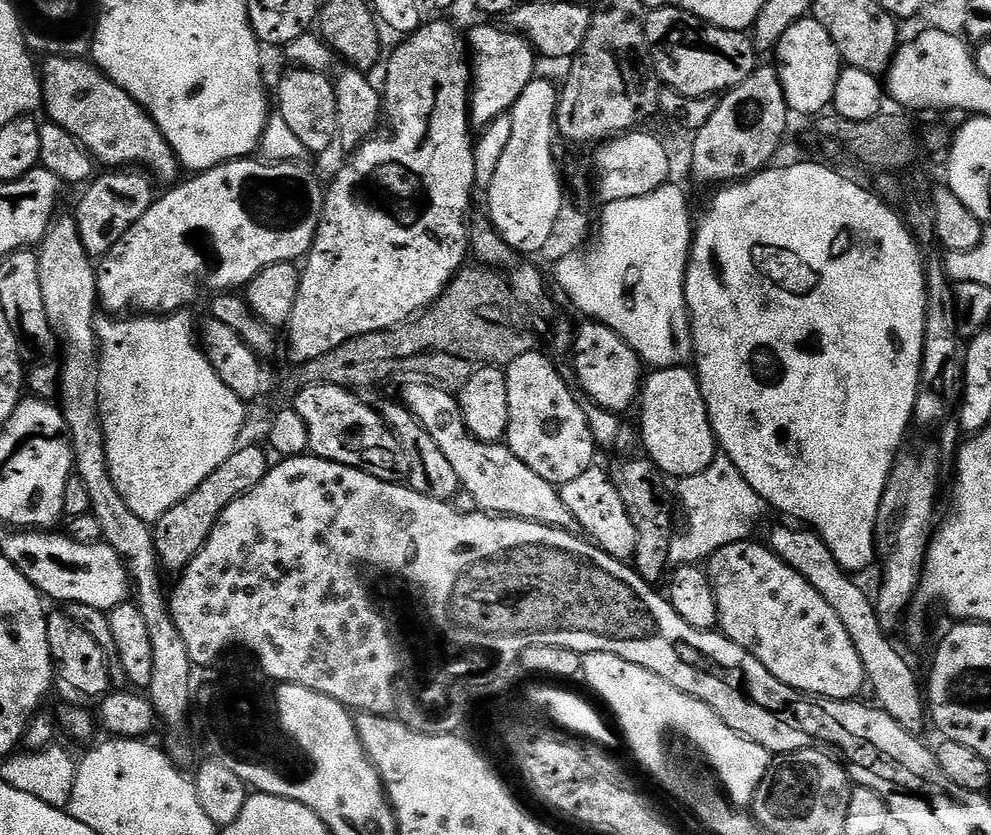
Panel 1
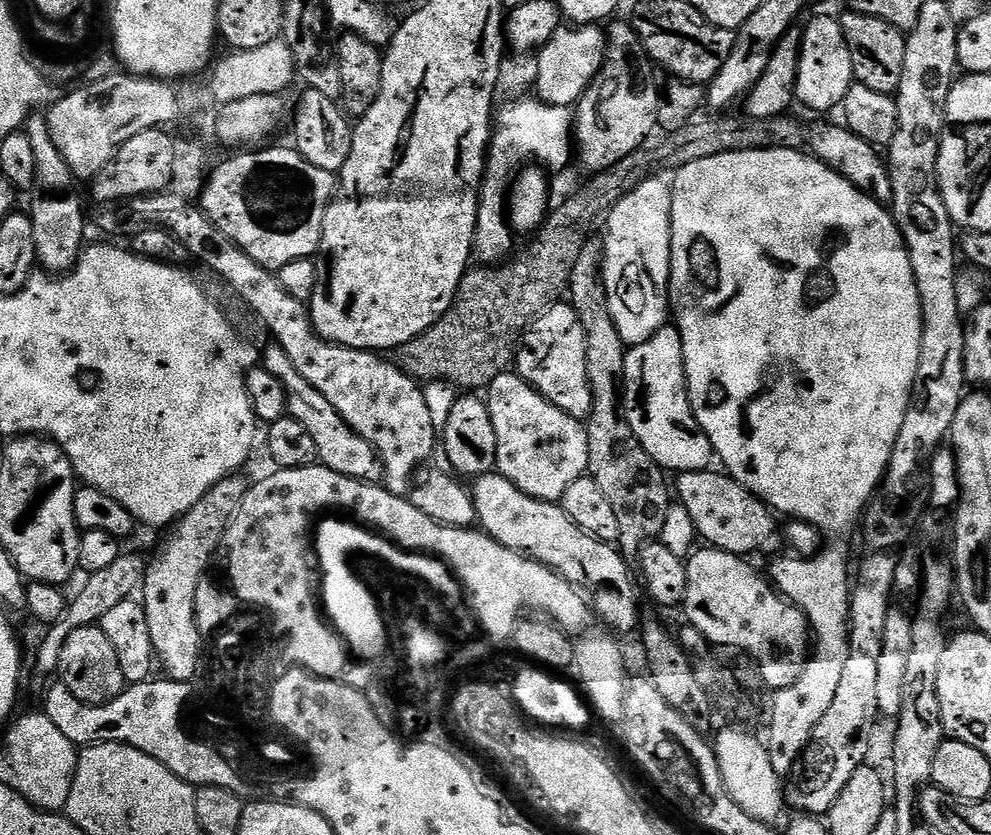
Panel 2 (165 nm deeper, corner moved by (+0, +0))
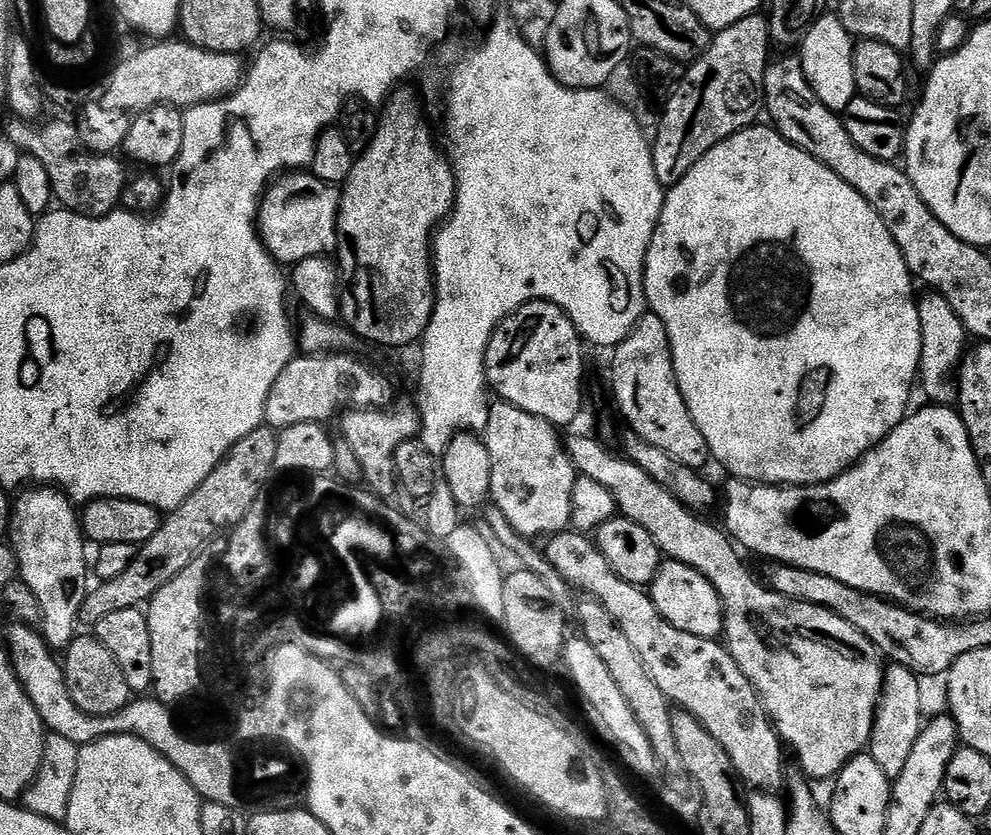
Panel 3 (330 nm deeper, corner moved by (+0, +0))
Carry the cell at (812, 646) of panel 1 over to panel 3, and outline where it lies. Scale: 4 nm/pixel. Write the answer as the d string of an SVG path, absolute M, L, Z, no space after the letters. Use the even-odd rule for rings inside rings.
M665 559L652 577L650 595L658 614L662 614L662 618L666 618L670 626L707 640L721 635L724 614L720 607L720 596L697 568L691 568L677 560Z

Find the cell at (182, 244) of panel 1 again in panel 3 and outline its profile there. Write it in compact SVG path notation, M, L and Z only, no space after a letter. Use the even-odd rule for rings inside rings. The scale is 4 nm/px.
M316 186L313 192L304 192L284 204L284 196L273 191L260 206L258 231L265 248L281 265L294 266L306 258L331 257L340 243L341 193L332 186Z

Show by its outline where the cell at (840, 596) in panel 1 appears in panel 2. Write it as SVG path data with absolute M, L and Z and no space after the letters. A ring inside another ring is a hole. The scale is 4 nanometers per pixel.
M727 471L682 472L675 477L674 492L678 503L690 514L697 537L705 545L735 556L752 558L755 552L776 552L782 536L776 533L773 509L742 486Z

